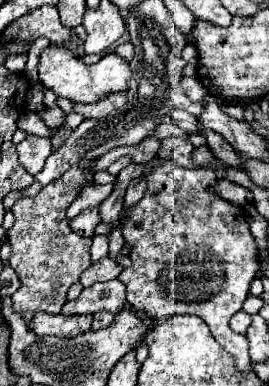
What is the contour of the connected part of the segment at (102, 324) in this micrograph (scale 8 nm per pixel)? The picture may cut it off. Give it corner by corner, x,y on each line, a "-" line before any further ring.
97,312
97,314
93,314
93,326
91,326
91,330
107,328
111,322
113,322
113,316
109,312

